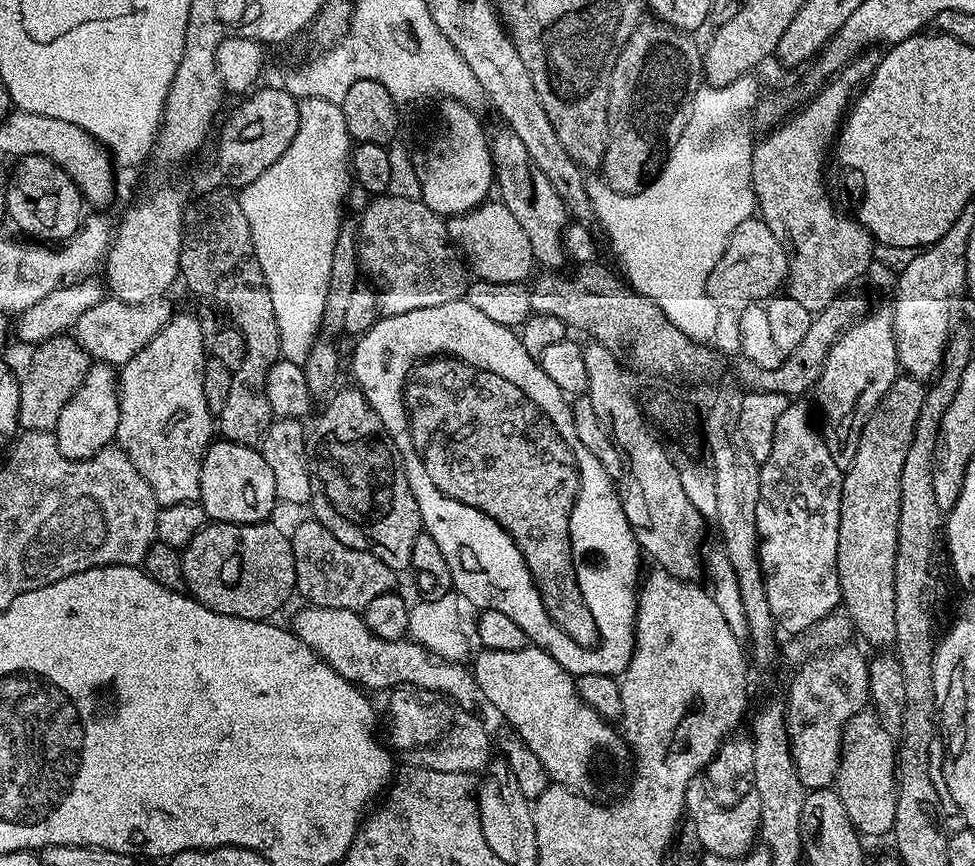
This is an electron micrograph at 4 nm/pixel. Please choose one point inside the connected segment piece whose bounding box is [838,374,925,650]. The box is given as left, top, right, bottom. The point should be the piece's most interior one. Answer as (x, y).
(868, 532)

